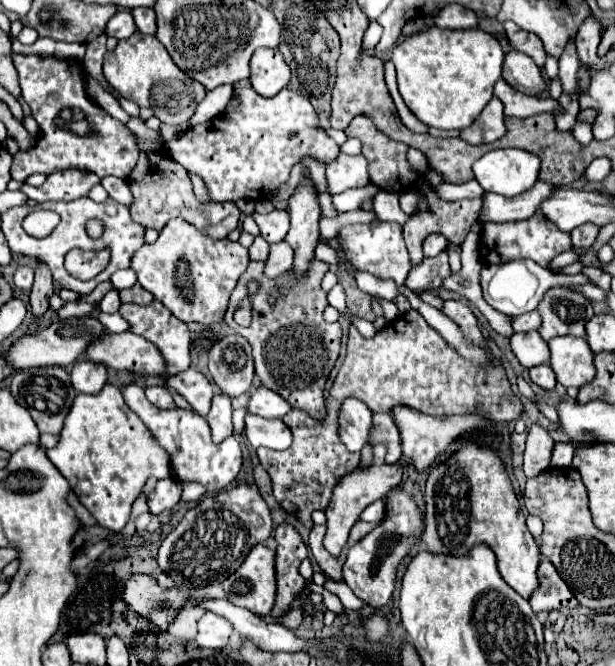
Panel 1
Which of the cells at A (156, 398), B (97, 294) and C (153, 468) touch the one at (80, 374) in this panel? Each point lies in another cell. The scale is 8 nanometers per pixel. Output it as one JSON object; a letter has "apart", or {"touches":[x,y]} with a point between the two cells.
{"A":"apart","B":"apart","C":{"touches":[92,394]}}

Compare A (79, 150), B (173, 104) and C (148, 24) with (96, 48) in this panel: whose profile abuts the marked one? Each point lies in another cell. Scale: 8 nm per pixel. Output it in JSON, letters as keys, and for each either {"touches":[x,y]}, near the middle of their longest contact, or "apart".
{"A":{"touches":[84,69]},"B":{"touches":[102,70]},"C":"apart"}

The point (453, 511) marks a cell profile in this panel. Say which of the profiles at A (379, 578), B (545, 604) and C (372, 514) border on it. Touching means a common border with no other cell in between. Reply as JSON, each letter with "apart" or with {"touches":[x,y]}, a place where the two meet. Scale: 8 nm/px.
{"A":{"touches":[424,528]},"B":{"touches":[537,578]},"C":"apart"}

